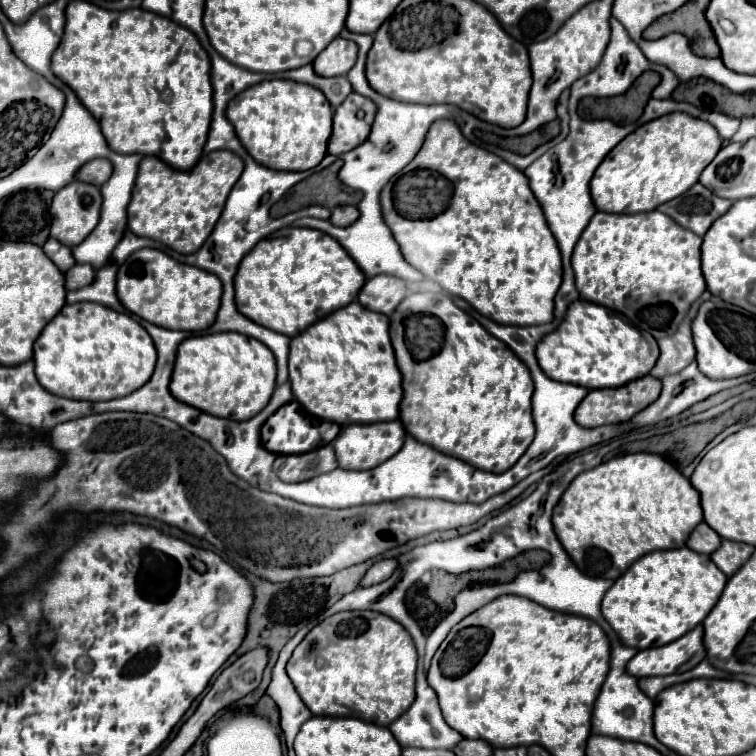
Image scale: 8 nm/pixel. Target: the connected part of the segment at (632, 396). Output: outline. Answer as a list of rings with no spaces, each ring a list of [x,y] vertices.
[[[650,374],[638,380],[632,380],[620,388],[604,388],[604,390],[590,390],[586,394],[586,398],[578,404],[576,412],[574,412],[574,420],[582,426],[582,428],[596,428],[602,424],[620,424],[630,420],[636,412],[644,410],[648,404],[652,404],[662,390],[662,382],[658,378],[652,378]]]

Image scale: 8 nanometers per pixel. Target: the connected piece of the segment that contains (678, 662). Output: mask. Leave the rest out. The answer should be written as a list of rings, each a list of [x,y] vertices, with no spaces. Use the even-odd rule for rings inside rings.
[[[698,624],[694,630],[690,630],[688,634],[670,644],[640,650],[626,666],[628,674],[644,678],[644,676],[666,676],[672,672],[694,668],[706,656],[702,632],[704,632],[702,626]]]

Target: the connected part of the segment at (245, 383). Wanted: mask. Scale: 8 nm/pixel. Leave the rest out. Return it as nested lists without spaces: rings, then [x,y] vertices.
[[[218,332],[192,336],[180,344],[170,392],[176,400],[196,406],[212,416],[248,420],[268,404],[274,386],[276,360],[260,340],[238,332]]]

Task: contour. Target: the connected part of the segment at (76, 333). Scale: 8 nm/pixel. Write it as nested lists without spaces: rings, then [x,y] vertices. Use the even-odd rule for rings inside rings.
[[[96,302],[66,304],[34,342],[38,382],[52,394],[74,400],[112,400],[128,396],[150,380],[156,348],[150,334],[124,312]]]

